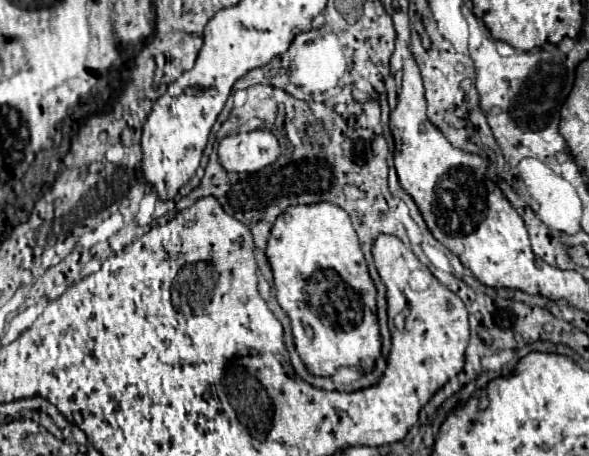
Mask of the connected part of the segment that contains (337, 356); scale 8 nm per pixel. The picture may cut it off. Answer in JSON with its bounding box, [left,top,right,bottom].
[265,203,381,377]

